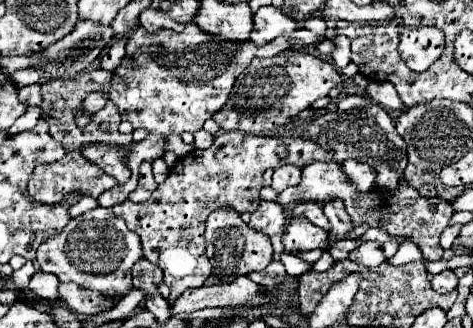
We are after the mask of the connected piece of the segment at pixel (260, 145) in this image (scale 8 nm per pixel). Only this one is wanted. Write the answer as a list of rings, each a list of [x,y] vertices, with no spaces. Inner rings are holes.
[[[239,131],[225,132],[216,136],[209,148],[194,150],[192,155],[178,159],[170,169],[168,179],[158,185],[148,201],[132,203],[126,199],[124,203],[114,205],[112,211],[140,237],[144,257],[164,271],[164,283],[170,287],[168,303],[174,305],[186,289],[204,285],[212,273],[212,265],[204,255],[206,217],[224,203],[232,205],[238,213],[256,211],[260,203],[262,175],[266,169],[280,167],[284,163],[304,167],[304,163],[312,163],[310,159],[332,163],[334,151],[328,151],[308,139],[274,139]],[[282,143],[288,147],[286,157],[278,157],[276,153]]]

